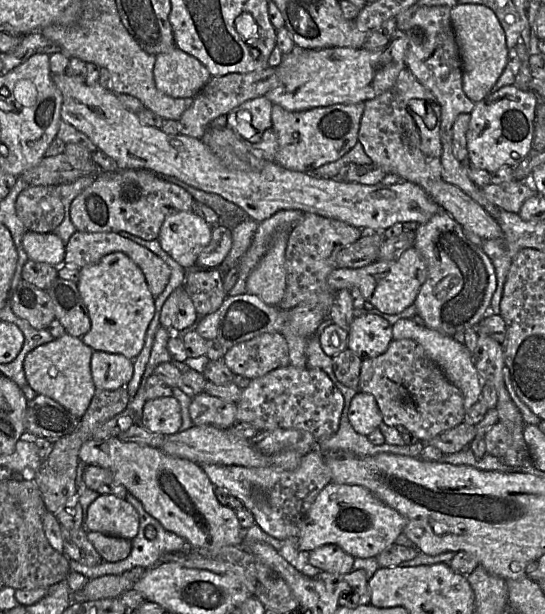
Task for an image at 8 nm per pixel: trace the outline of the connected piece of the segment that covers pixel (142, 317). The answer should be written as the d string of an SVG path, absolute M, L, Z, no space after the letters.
M113 252L104 256L99 262L80 268L78 289L88 309L91 328L81 337L84 344L93 351L121 354L134 361L141 352L147 329L155 314L155 297L149 290L141 269L124 253Z

